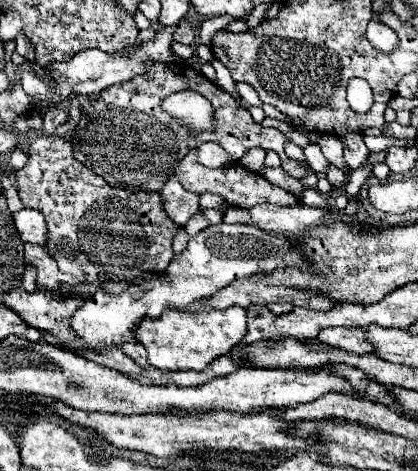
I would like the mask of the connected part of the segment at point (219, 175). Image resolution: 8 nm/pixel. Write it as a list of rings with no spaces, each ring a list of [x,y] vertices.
[[[190,149],[190,153],[180,161],[180,165],[176,167],[176,177],[182,183],[184,189],[192,191],[192,193],[214,193],[220,195],[228,205],[232,207],[242,207],[242,209],[250,209],[256,205],[264,205],[264,203],[272,203],[272,205],[284,205],[284,207],[294,207],[298,205],[298,197],[294,197],[292,193],[284,191],[282,187],[276,187],[272,183],[268,183],[264,177],[260,177],[254,171],[244,169],[240,163],[232,163],[232,167],[218,167],[218,169],[210,169],[198,163],[198,149]]]

